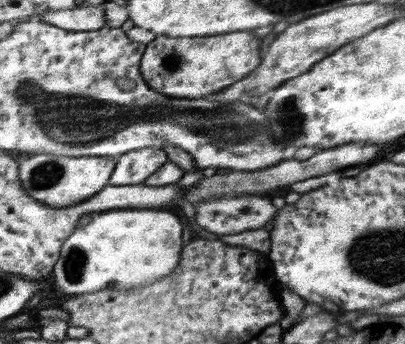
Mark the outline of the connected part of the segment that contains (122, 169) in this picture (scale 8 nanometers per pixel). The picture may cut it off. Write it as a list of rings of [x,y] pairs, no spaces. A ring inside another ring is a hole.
[[[156,146],[126,152],[119,155],[110,184],[124,186],[144,183],[166,161],[168,161],[166,151]]]

